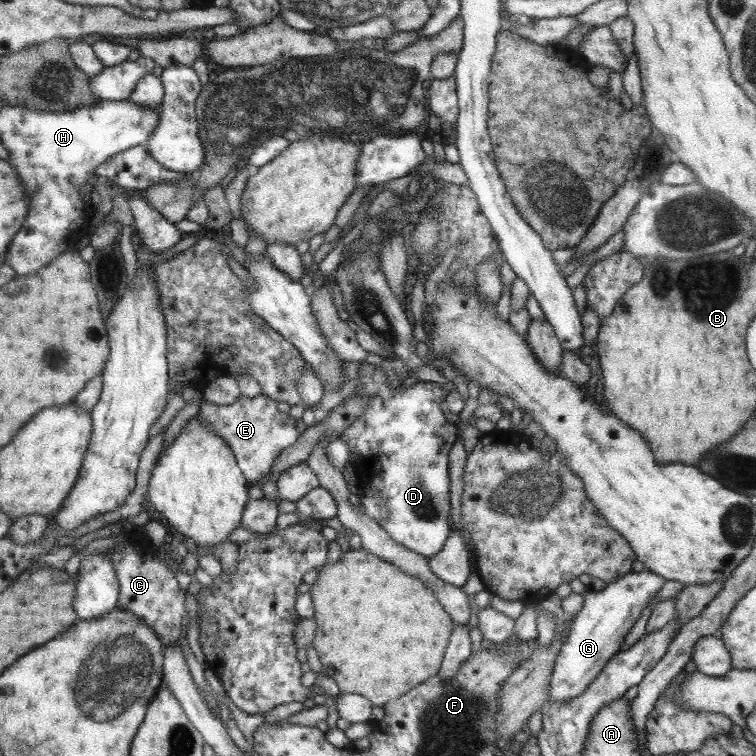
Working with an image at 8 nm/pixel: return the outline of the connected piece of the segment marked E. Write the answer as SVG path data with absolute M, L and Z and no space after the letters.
M261 394L255 398L239 396L233 404L223 406L202 400L194 418L201 420L215 436L221 436L226 441L243 477L252 483L262 480L271 471L271 465L278 455L297 442L307 428L302 419L291 418L288 413L277 411L277 404Z

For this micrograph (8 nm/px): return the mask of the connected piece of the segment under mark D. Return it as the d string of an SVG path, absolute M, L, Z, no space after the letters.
M357 363L352 365L351 374L359 379L354 392L349 398L365 398L364 411L357 417L355 422L349 425L339 436L339 439L346 441L350 454L359 454L350 465L357 473L359 482L359 496L362 496L365 489L371 489L374 495L382 498L388 508L388 517L380 520L378 525L395 542L429 559L443 548L446 538L450 535L447 518L450 516L450 498L448 496L449 450L455 440L456 426L449 424L439 408L439 402L445 399L440 386L430 381L409 381L406 385L399 383L399 386L391 390L389 388L386 374L380 367L369 366L369 364Z

